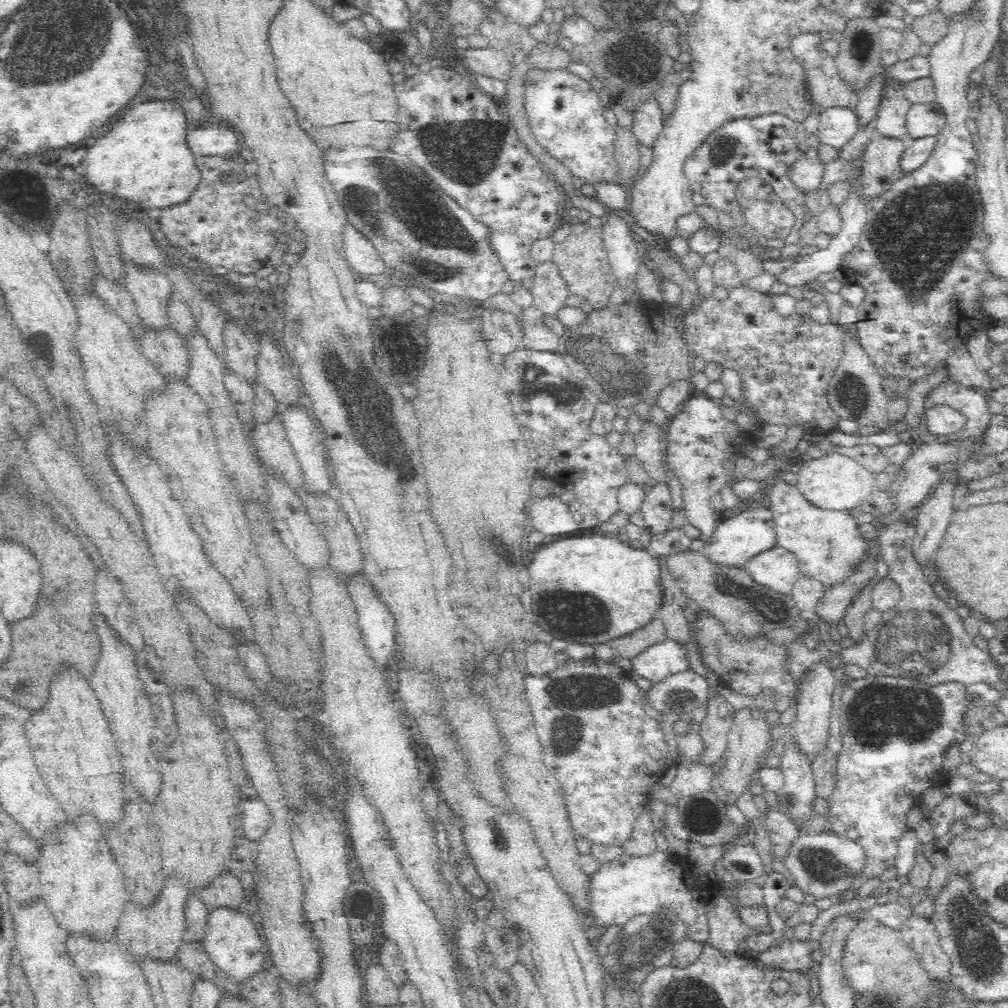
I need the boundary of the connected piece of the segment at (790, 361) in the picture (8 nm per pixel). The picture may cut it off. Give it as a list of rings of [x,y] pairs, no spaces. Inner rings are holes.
[[[746,284],[740,286],[738,289],[730,292],[729,297],[725,301],[713,300],[708,303],[704,303],[702,308],[696,312],[696,314],[683,314],[683,320],[681,321],[681,329],[683,332],[683,338],[687,342],[687,346],[690,348],[690,352],[693,357],[702,358],[706,364],[716,364],[721,366],[723,369],[728,368],[728,370],[734,370],[738,376],[740,376],[741,382],[741,394],[748,404],[752,404],[753,408],[758,412],[760,418],[763,419],[764,424],[772,425],[784,425],[788,428],[792,426],[797,426],[801,428],[805,434],[808,436],[824,436],[827,437],[831,435],[836,430],[839,430],[838,424],[840,424],[840,417],[836,414],[836,411],[830,405],[828,398],[829,382],[843,357],[841,338],[839,337],[839,327],[834,322],[829,322],[827,324],[817,323],[812,321],[809,315],[799,315],[794,314],[792,316],[784,317],[780,316],[773,306],[773,300],[770,296],[766,294],[761,294],[756,292],[751,288],[747,287]]]

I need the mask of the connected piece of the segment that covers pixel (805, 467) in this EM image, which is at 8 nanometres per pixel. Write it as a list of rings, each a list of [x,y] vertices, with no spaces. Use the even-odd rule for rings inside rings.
[[[834,452],[810,459],[799,464],[794,470],[797,473],[796,485],[802,496],[810,504],[826,510],[850,511],[854,507],[860,506],[872,492],[881,486],[876,476],[868,472],[863,466]]]

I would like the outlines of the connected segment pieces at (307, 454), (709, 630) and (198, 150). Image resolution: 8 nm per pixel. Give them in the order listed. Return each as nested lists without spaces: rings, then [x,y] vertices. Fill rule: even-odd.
[[[293,407],[286,408],[280,414],[280,421],[302,468],[306,492],[312,496],[330,496],[332,484],[326,468],[323,436],[320,436],[321,429],[311,413]]]
[[[700,610],[698,612],[697,623],[690,629],[696,634],[704,665],[713,669],[723,685],[734,689],[742,695],[757,697],[765,689],[775,691],[776,710],[784,712],[789,707],[790,698],[797,697],[796,678],[788,676],[784,671],[785,648],[776,646],[768,638],[762,638],[746,645],[736,645],[720,629],[720,623],[708,617],[707,613],[703,613]]]
[[[206,124],[188,127],[185,130],[186,147],[194,159],[240,155],[240,144],[235,133],[223,125]]]

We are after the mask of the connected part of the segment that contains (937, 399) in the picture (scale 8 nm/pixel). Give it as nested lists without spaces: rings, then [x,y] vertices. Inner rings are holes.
[[[948,375],[925,398],[923,408],[928,410],[938,405],[948,405],[959,410],[965,421],[960,427],[960,434],[982,434],[989,416],[988,396],[983,391],[964,385]]]

